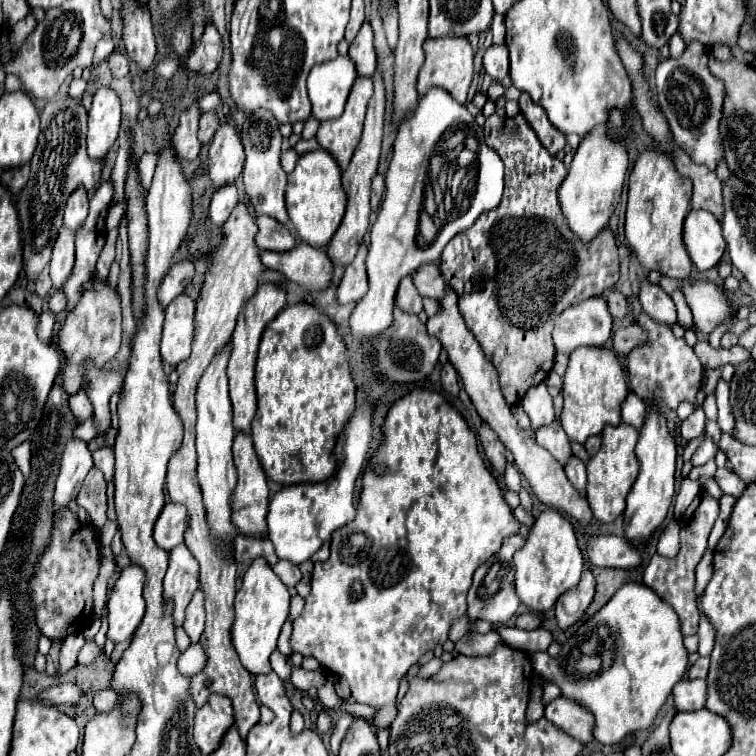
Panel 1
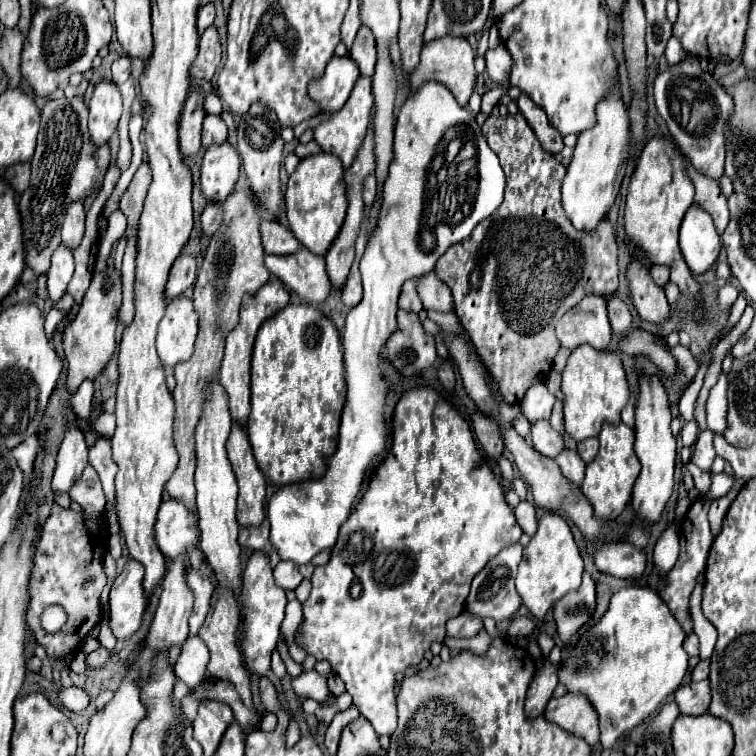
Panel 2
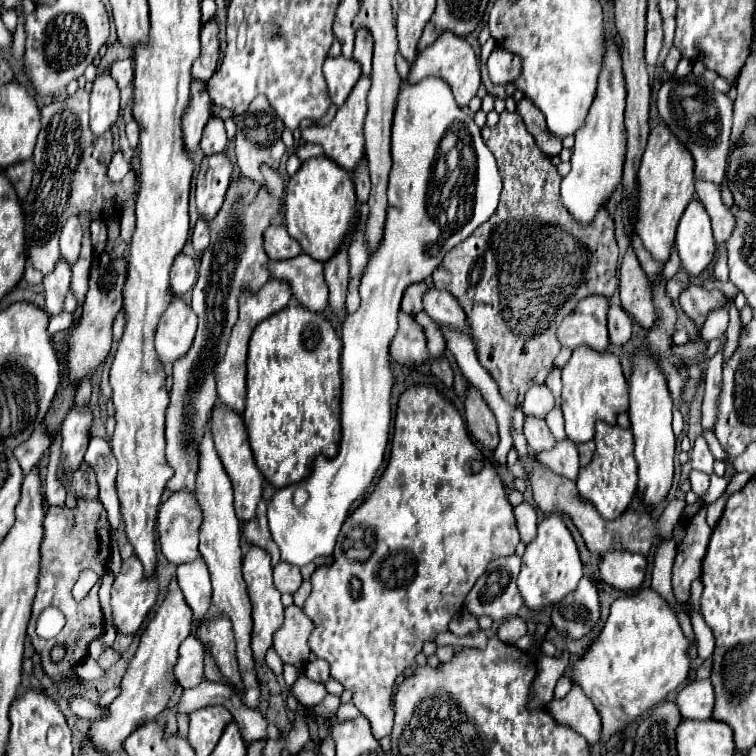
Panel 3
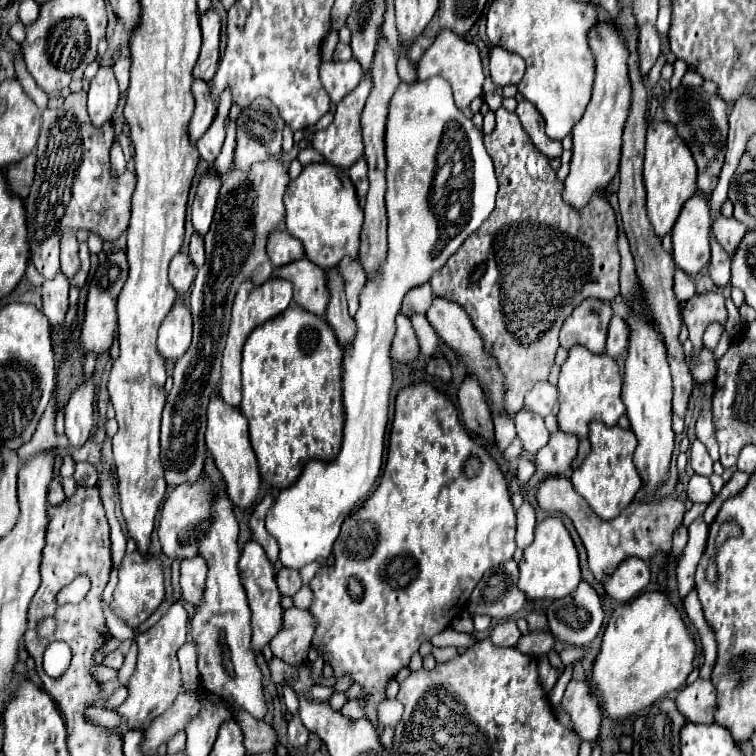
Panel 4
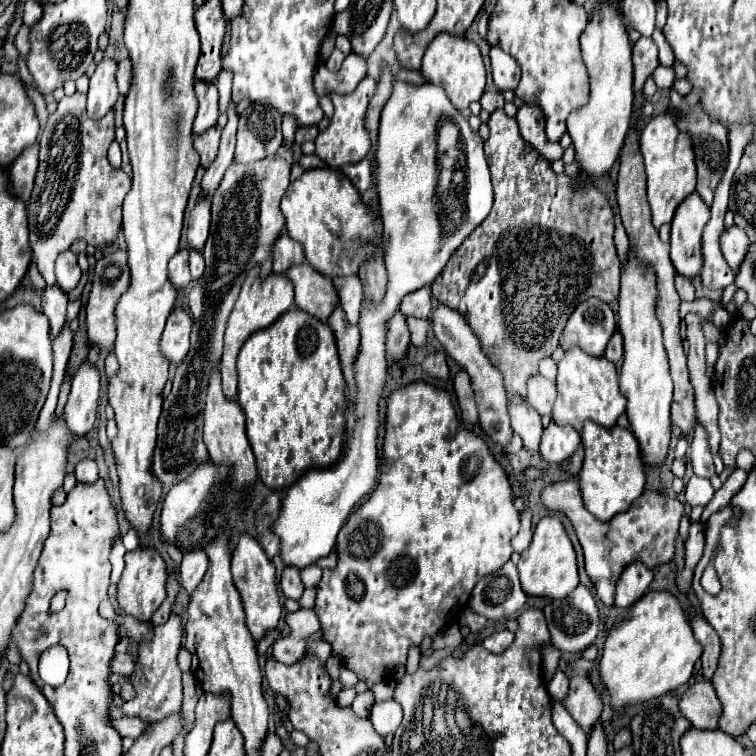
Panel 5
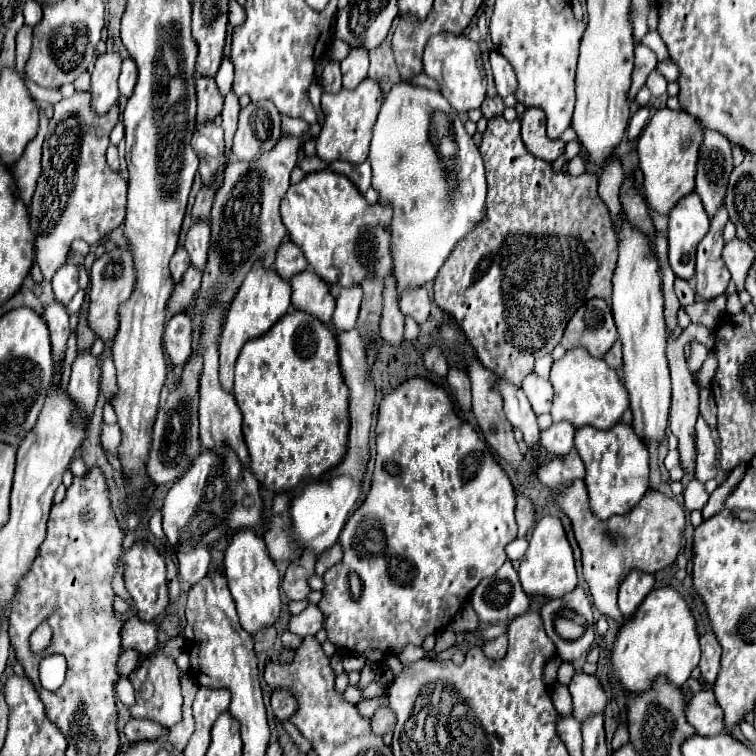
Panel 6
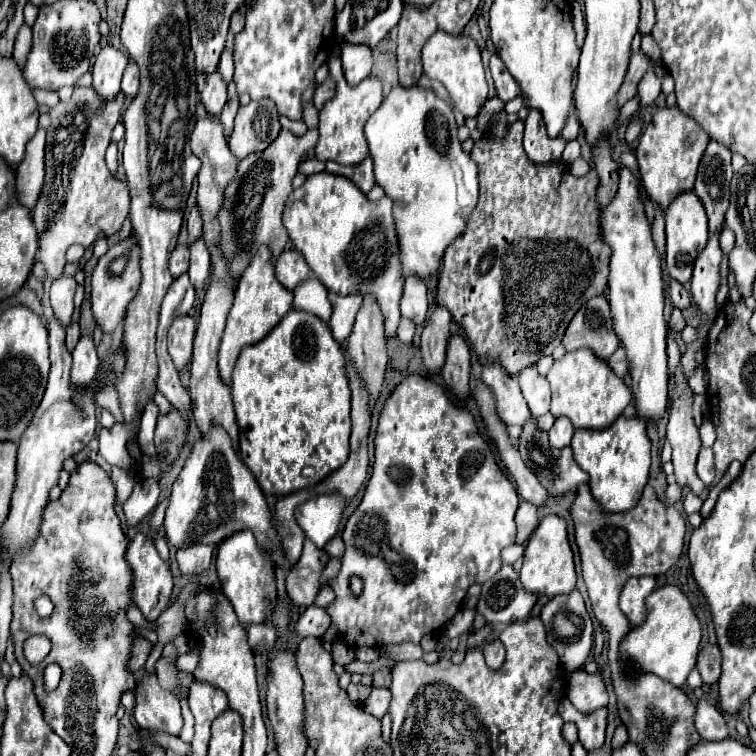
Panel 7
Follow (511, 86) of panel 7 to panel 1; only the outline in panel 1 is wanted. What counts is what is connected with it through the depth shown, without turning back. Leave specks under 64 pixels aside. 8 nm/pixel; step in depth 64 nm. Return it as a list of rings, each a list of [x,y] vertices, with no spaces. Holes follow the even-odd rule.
[[[506,44],[490,46],[484,52],[484,70],[496,82],[500,82],[500,80],[504,80],[508,76],[508,72],[510,72],[510,60],[508,60],[508,48],[506,48]]]

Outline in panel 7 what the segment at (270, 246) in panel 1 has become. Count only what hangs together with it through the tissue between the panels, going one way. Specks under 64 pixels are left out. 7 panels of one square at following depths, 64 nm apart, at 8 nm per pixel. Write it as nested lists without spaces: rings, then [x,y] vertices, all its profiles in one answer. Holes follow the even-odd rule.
[[[288,250],[282,252],[276,260],[276,276],[282,286],[286,286],[288,290],[296,290],[304,280],[308,280],[310,268],[300,252]]]

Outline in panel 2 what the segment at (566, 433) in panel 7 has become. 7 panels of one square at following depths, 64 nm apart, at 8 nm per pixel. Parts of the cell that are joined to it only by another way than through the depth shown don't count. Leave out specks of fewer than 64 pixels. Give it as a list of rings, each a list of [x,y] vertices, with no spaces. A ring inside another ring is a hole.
[[[564,448],[564,450],[554,458],[554,462],[560,466],[560,470],[564,472],[564,476],[566,476],[570,482],[574,482],[576,486],[582,484],[586,464],[584,464],[582,458],[578,456],[578,452],[574,452],[574,450],[570,450],[570,448]]]

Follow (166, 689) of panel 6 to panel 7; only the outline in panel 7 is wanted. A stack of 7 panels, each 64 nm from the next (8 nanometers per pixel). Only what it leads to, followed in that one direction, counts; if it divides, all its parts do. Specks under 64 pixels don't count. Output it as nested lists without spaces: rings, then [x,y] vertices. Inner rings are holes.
[[[144,676],[136,686],[134,719],[137,725],[152,732],[166,732],[170,736],[180,736],[182,716],[180,704],[170,694],[156,684],[156,676]]]

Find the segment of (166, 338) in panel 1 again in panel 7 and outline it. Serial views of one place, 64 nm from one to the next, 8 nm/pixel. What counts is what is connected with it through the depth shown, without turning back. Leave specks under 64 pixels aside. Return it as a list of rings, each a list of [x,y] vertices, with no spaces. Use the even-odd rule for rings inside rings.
[[[180,316],[172,322],[168,332],[168,354],[176,370],[182,370],[188,362],[192,362],[194,338],[196,338],[196,320],[192,316]]]

